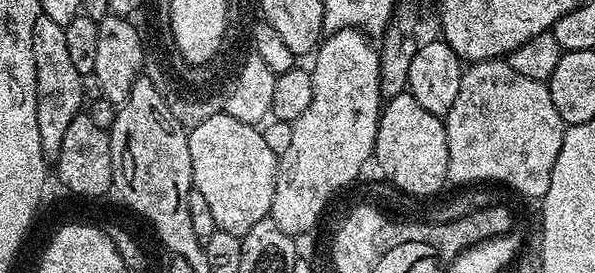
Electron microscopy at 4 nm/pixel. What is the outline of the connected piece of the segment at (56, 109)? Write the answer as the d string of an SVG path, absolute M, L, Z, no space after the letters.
M46 16L35 18L35 34L33 35L33 53L35 54L35 78L37 79L37 117L39 118L39 134L41 150L46 157L56 157L63 146L63 134L67 134L67 126L79 115L86 99L81 85L81 73L75 70L67 50L65 25L55 22Z

